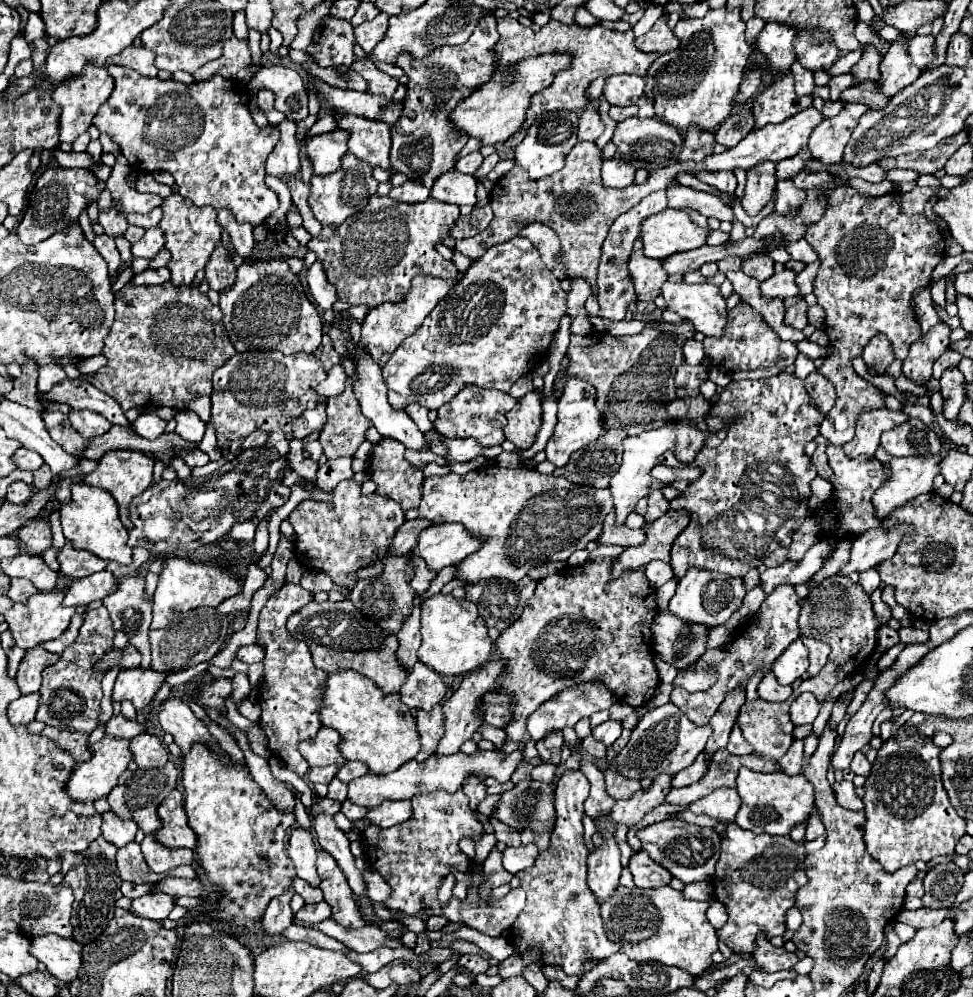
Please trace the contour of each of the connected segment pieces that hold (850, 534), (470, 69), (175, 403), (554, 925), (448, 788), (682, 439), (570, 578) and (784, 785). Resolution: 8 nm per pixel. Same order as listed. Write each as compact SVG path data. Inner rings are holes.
M830 444L826 448L826 454L828 454L828 460L830 460L830 468L834 472L828 480L832 484L832 494L818 508L818 512L806 514L802 528L798 528L798 532L794 532L794 540L788 546L788 560L792 560L792 562L800 562L804 552L808 548L812 548L816 542L820 542L820 538L832 536L834 540L852 540L852 538L864 534L866 530L880 526L878 520L874 520L872 494L882 484L882 480L886 480L886 476L890 474L890 468L886 468L886 464L882 464L876 458L874 460L866 460L866 456L850 458L850 456L844 454L842 446ZM832 506L834 506L834 510L832 510Z
M486 16L480 20L470 40L462 46L440 46L422 60L398 56L396 66L400 66L408 76L408 94L404 98L402 116L398 118L398 124L392 126L390 162L398 172L432 188L440 174L454 168L456 154L466 146L468 136L462 136L450 128L450 112L464 100L464 96L470 96L492 78L496 64L496 52L492 50L496 42L496 18Z
M170 282L160 286L126 284L114 294L114 306L114 324L102 348L108 364L88 382L114 398L124 412L130 408L170 406L178 412L192 410L202 422L208 422L212 374L236 354L226 336L220 308L196 286L174 286ZM202 352L208 352L204 360L192 358Z
M566 772L556 788L556 826L550 838L550 846L540 852L536 866L518 872L520 886L526 892L526 906L514 920L510 936L522 944L514 944L516 952L508 960L500 962L500 976L520 976L522 968L536 962L538 966L558 964L566 974L580 974L586 958L606 960L618 952L602 928L600 904L586 884L586 856L588 848L582 838L584 800L588 798L590 782L584 772Z
M478 750L474 754L464 754L464 752L456 752L450 756L438 756L432 754L426 762L416 762L410 760L406 764L402 764L398 770L384 774L384 776L374 776L374 774L366 774L356 778L354 782L348 784L348 800L366 808L378 808L382 802L386 800L412 800L418 794L430 794L430 792L458 792L466 778L470 776L478 776L480 780L486 778L494 778L500 784L508 782L510 776L516 772L516 768L522 764L524 760L524 750L516 750L506 754L504 750Z
M668 422L662 428L654 428L654 430L646 430L638 436L628 436L624 440L624 460L622 466L618 470L618 474L610 480L610 492L614 498L614 510L616 510L616 522L624 524L626 516L636 508L638 500L650 494L650 486L652 486L652 476L650 470L660 462L660 456L664 452L674 452L676 460L680 460L682 464L690 464L694 462L694 456L700 452L700 448L704 446L706 438L710 436L710 432L714 432L712 428L700 430L698 426L686 426L686 424L674 424Z
M594 558L594 560L588 560L588 562L582 564L582 566L566 568L564 572L560 570L560 572L556 572L556 574L546 576L544 580L540 580L538 586L536 586L536 592L534 592L534 596L528 600L528 604L526 604L522 616L520 616L510 628L506 628L506 630L500 634L500 638L496 640L498 654L508 660L508 666L506 666L506 670L504 670L504 674L500 676L498 682L500 682L500 686L504 688L504 692L510 694L510 696L516 700L516 704L514 704L514 722L510 722L510 724L506 726L508 740L512 740L512 742L522 742L522 744L528 742L528 740L530 740L530 734L528 734L528 730L526 730L526 718L528 718L528 714L532 714L542 702L550 700L554 694L562 692L564 688L570 688L570 686L576 686L576 684L584 684L584 682L602 682L602 684L606 684L606 686L614 692L614 696L616 696L618 702L630 704L632 708L644 706L644 704L648 702L648 698L652 698L654 690L658 688L660 680L658 680L658 674L656 674L654 652L652 652L652 642L650 642L650 636L652 636L652 634L650 634L650 624L652 624L654 616L658 614L656 592L654 592L654 588L650 588L650 584L648 584L648 580L646 580L644 566L642 566L638 572L626 572L626 576L620 576L620 578L612 580L612 576L610 576L610 566L612 566L614 560L616 560L616 558Z
M740 768L736 782L742 806L734 822L744 830L752 830L758 834L772 834L772 836L788 836L792 826L806 822L808 816L814 812L814 790L812 784L802 774L798 776L786 776L782 772L762 774L748 768Z

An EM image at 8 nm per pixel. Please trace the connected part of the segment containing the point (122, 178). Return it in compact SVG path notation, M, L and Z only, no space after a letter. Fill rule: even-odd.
M121 153L117 155L116 159L106 186L108 186L108 190L112 192L112 198L116 200L118 208L120 208L124 214L130 214L130 212L146 214L146 212L150 212L150 210L158 208L158 206L162 204L162 198L160 198L158 194L140 194L140 192L136 192L134 188L128 188L126 176L128 176L130 164Z

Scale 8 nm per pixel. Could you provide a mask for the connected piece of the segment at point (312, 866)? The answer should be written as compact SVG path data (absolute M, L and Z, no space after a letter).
M294 828L290 842L288 842L288 854L296 866L296 874L306 880L312 886L320 884L320 876L316 872L316 846L312 840L312 834L304 828Z

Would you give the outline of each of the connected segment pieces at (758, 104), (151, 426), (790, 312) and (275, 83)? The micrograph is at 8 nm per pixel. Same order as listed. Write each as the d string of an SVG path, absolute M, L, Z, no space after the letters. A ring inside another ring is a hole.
M778 76L764 92L760 92L752 102L752 112L756 118L756 128L766 124L780 124L786 118L812 106L812 96L798 96L794 92L794 76Z
M152 412L140 414L140 416L136 418L136 422L134 422L136 434L140 434L140 436L146 438L146 440L156 440L156 438L164 432L164 428L166 428L166 420L158 418L158 416L152 414Z
M800 300L794 306L788 306L784 322L796 330L804 330L808 324L806 318L808 318L808 304L806 304L806 300Z
M284 66L260 68L248 84L250 90L256 90L258 86L272 90L276 96L274 108L284 112L288 120L300 122L308 116L308 92L296 70Z

